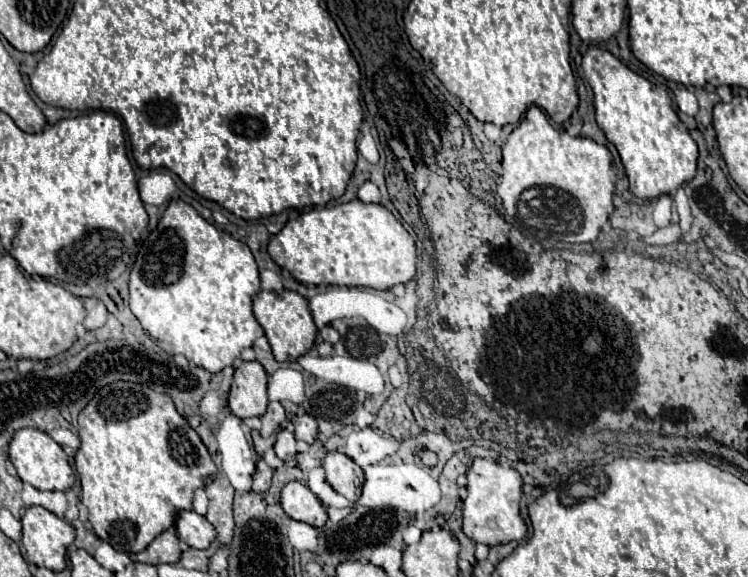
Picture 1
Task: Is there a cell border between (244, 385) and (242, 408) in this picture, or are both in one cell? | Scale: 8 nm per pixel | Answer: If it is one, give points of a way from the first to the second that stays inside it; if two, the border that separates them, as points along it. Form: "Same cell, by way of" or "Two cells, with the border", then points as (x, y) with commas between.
Same cell, by way of (247, 398)

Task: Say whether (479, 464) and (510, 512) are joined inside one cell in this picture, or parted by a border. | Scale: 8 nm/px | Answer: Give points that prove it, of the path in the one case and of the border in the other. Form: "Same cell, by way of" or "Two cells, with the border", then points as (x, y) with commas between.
Same cell, by way of (494, 488)

